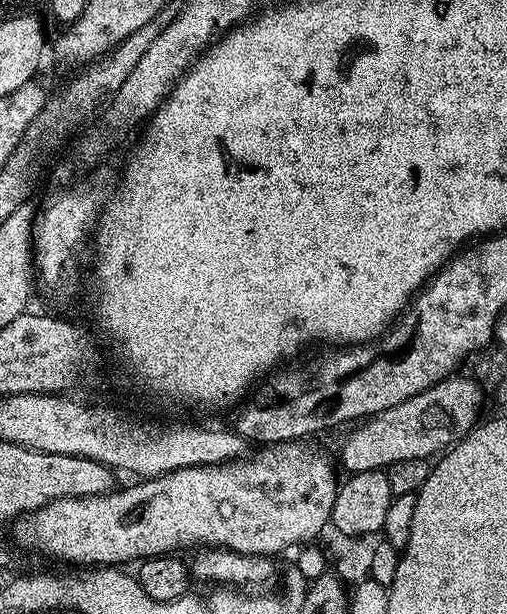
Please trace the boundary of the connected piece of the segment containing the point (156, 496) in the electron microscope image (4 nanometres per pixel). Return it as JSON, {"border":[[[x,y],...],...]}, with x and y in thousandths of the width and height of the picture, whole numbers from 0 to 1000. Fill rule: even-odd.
{"border":[[[560,718],[513,733],[505,744],[487,741],[442,757],[365,761],[316,777],[274,780],[252,796],[99,816],[37,844],[37,881],[85,907],[110,907],[140,920],[172,920],[164,923],[250,923],[256,914],[280,917],[294,907],[325,907],[361,897],[353,894],[387,891],[540,909],[542,901],[619,883],[621,873],[647,860],[669,798],[651,748],[627,738],[613,721],[588,718]]]}

